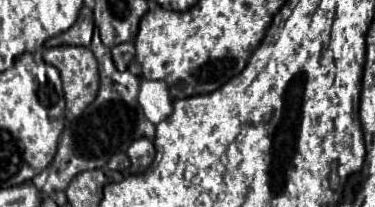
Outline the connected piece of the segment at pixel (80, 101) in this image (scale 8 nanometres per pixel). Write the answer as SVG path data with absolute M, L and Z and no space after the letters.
M83 46L45 48L43 58L45 62L53 64L61 74L66 102L65 118L71 122L79 117L97 96L97 60L93 52Z

